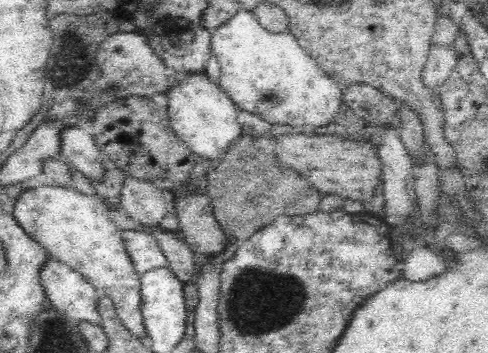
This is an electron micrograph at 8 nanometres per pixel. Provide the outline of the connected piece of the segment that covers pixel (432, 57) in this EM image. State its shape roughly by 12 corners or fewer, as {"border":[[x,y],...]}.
{"border":[[431,46],[422,81],[435,89],[456,67],[453,46]]}

